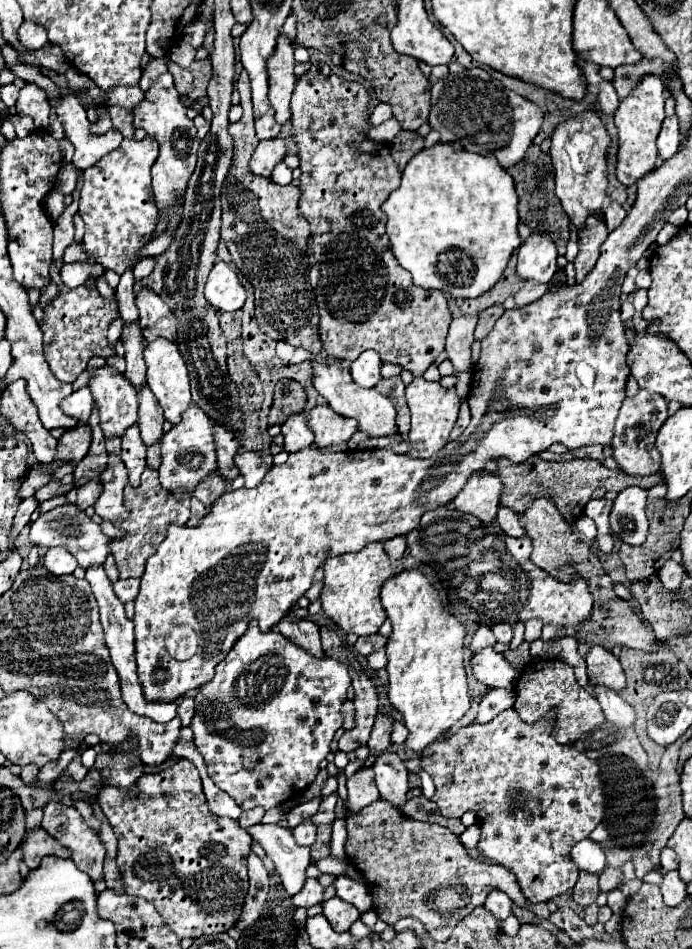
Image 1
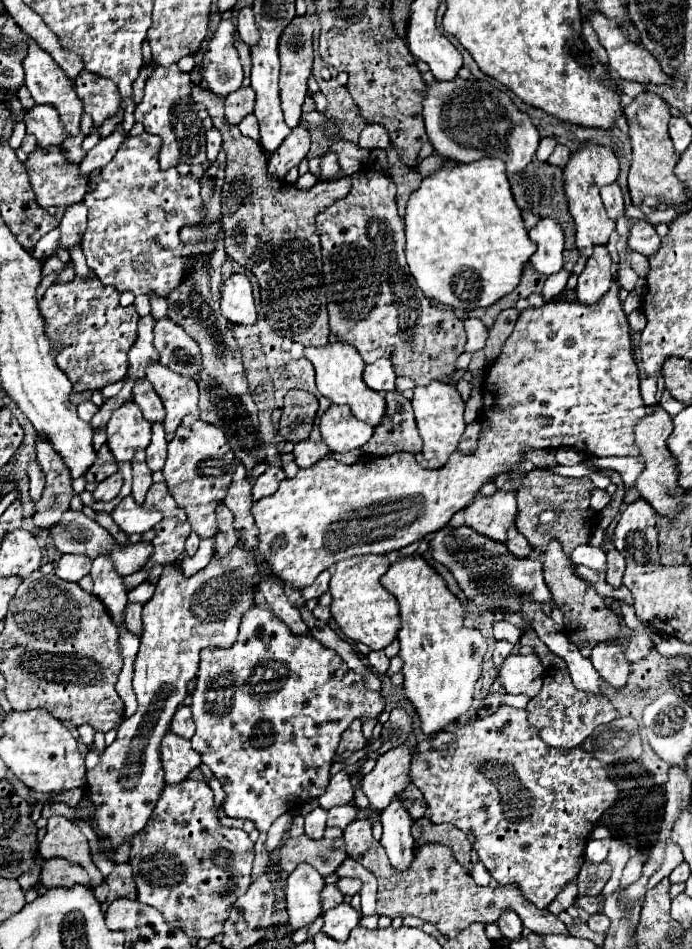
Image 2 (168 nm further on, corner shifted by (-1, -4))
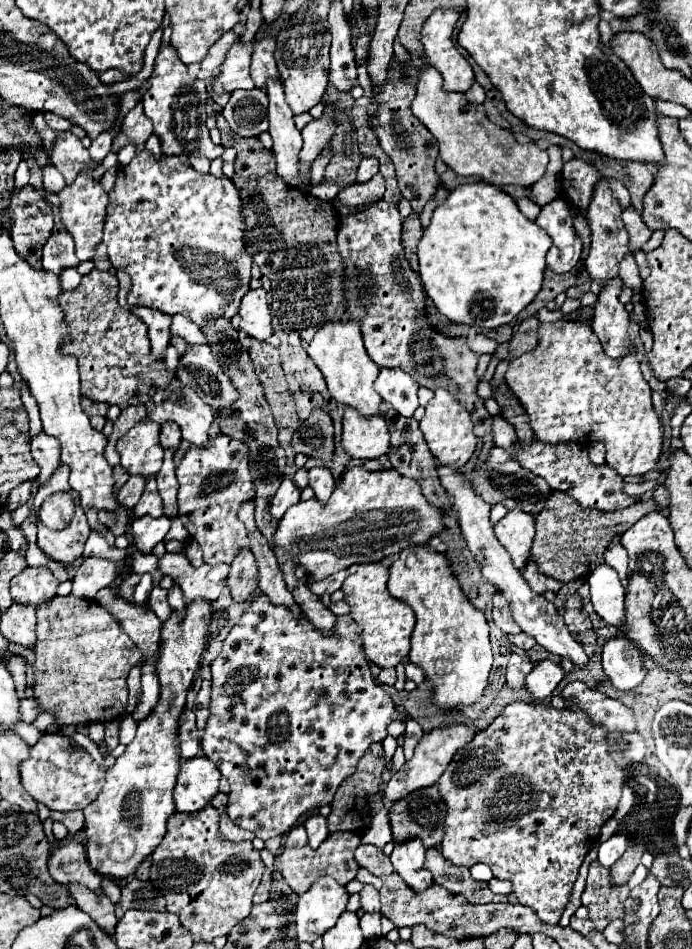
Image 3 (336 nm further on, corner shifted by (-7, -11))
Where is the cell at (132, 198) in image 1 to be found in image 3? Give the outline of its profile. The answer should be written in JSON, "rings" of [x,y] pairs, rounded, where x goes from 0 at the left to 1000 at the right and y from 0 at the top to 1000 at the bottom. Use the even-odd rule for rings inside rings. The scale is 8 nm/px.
{"rings":[[[208,157],[197,161],[185,174],[171,176],[168,193],[156,208],[159,214],[153,218],[147,256],[156,262],[162,281],[188,290],[191,302],[182,315],[185,321],[220,323],[240,332],[263,330],[286,345],[292,345],[303,332],[324,332],[329,336],[341,332],[347,315],[361,305],[364,269],[353,264],[353,229],[347,227],[347,205],[332,189],[292,184],[277,176],[263,174],[257,165],[234,163],[225,168]]]}

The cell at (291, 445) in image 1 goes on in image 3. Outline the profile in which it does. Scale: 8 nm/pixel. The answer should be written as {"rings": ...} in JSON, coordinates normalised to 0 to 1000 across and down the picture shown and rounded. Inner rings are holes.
{"rings":[[[451,492],[445,496],[445,505],[448,505],[448,513],[454,515],[457,524],[462,528],[474,528],[477,519],[480,519],[480,496],[474,492]]]}

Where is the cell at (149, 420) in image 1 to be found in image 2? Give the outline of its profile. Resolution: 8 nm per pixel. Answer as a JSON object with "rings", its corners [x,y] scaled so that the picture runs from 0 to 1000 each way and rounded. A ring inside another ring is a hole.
{"rings":[[[220,447],[220,466],[211,472],[211,489],[217,491],[220,497],[228,497],[237,493],[240,485],[240,455],[234,447]]]}

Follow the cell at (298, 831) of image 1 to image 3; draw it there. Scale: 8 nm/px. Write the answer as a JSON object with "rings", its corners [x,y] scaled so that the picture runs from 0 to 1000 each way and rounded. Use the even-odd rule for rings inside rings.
{"rings":[[[451,859],[439,871],[445,876],[445,890],[451,895],[457,895],[474,882],[474,867],[471,867],[471,861],[465,859]]]}

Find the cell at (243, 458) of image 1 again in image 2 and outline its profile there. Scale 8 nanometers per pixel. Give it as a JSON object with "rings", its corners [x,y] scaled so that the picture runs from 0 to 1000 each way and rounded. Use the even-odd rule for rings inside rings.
{"rings":[[[390,491],[379,502],[370,504],[367,508],[367,518],[364,518],[364,525],[373,527],[373,525],[384,525],[390,521],[396,521],[405,512],[405,508],[413,504],[410,495],[408,493],[396,493]]]}

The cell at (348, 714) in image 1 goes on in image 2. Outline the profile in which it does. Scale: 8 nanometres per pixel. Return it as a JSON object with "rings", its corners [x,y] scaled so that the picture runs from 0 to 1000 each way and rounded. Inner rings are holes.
{"rings":[[[512,761],[512,763],[497,771],[494,782],[491,782],[486,795],[491,797],[491,795],[497,795],[500,790],[514,792],[514,790],[523,790],[526,786],[529,786],[529,782],[526,782],[526,776],[523,776],[523,761]]]}

